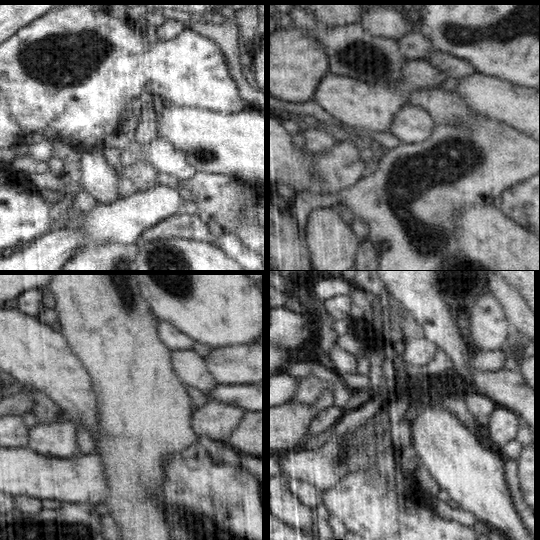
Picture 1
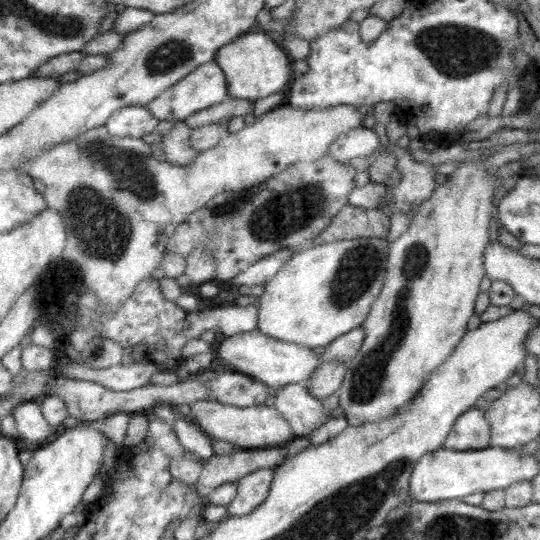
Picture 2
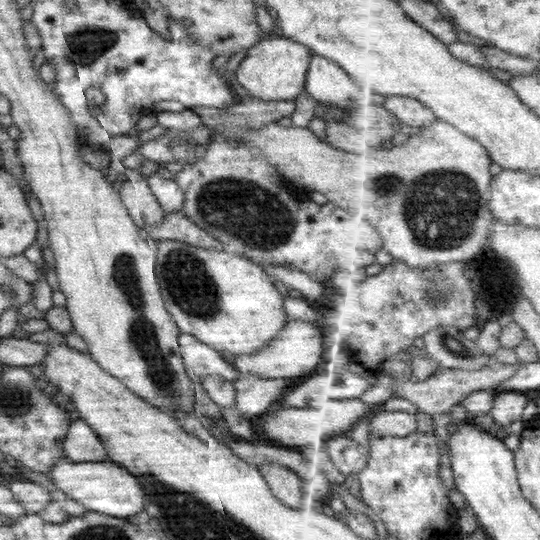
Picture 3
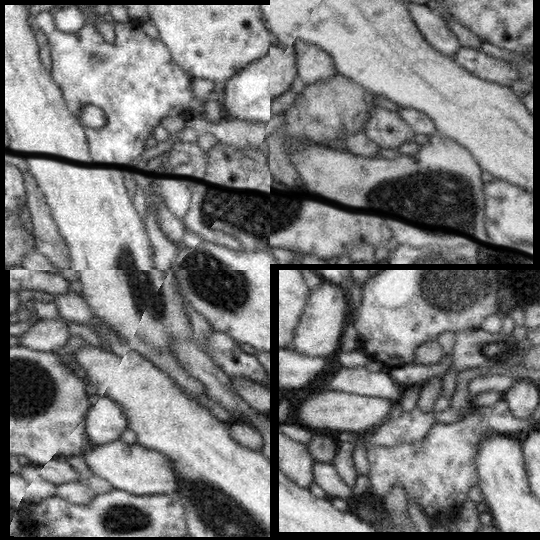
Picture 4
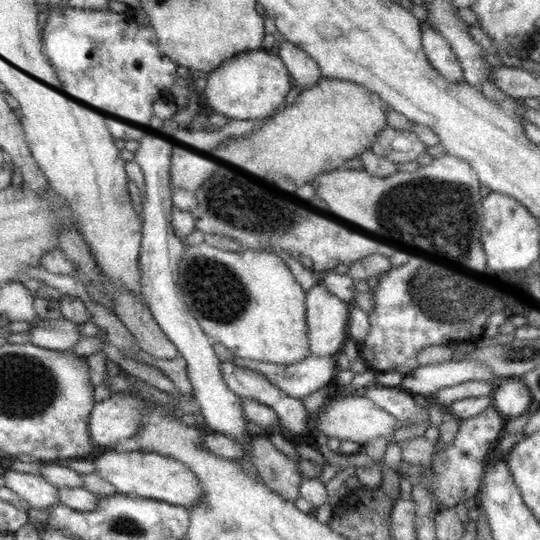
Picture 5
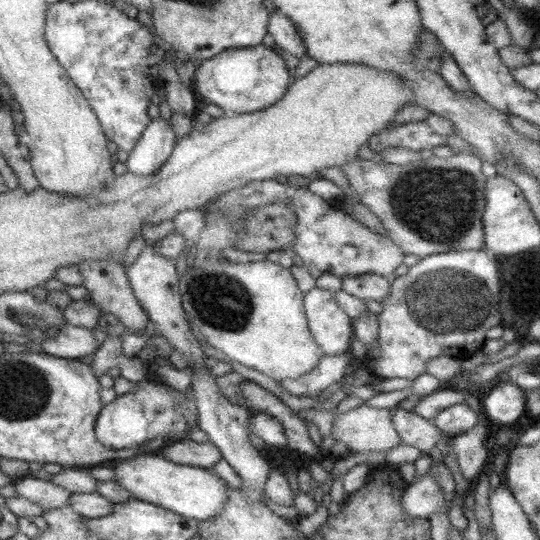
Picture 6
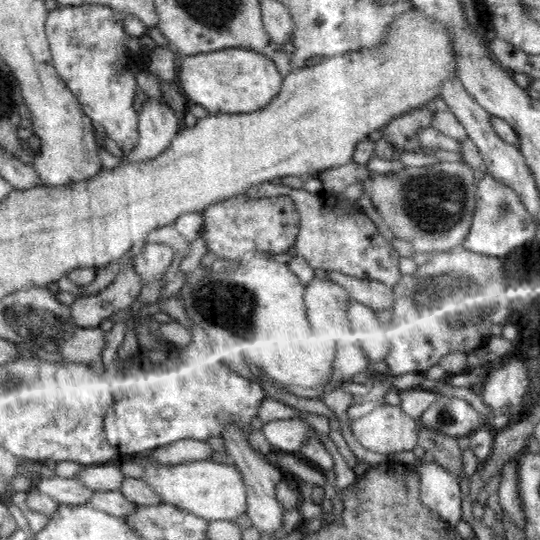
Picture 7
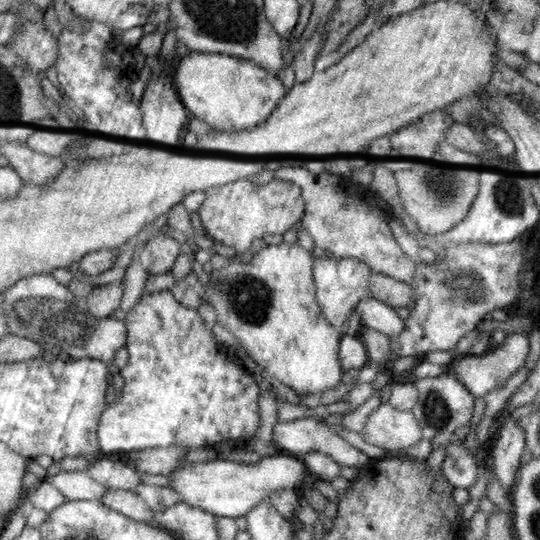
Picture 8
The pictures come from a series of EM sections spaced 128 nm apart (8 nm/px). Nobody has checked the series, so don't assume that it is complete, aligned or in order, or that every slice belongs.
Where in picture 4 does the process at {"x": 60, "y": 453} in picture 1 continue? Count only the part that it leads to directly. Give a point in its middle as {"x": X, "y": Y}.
{"x": 104, "y": 423}

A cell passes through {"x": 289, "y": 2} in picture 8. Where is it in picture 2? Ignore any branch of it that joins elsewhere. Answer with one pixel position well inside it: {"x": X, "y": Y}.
{"x": 206, "y": 87}

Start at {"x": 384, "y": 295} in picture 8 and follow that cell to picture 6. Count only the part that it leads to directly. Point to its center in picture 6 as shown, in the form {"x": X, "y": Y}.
{"x": 366, "y": 287}

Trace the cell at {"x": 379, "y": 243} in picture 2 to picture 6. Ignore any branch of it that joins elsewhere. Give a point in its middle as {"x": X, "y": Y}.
{"x": 253, "y": 312}

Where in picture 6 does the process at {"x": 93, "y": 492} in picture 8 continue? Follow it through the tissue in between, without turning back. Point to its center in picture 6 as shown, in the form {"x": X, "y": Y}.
{"x": 44, "y": 493}

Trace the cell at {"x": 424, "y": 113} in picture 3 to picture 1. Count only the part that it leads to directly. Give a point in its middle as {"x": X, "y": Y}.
{"x": 411, "y": 124}

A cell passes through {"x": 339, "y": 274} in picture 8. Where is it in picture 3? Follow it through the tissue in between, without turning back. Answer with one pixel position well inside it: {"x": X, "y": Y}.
{"x": 295, "y": 350}

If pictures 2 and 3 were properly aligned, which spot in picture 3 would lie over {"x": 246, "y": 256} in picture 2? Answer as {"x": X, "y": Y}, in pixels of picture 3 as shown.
{"x": 290, "y": 255}

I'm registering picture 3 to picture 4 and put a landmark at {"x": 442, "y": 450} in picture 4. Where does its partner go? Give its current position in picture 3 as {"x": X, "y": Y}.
{"x": 428, "y": 456}

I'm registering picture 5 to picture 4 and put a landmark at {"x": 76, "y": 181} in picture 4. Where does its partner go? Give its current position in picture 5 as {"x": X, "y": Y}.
{"x": 79, "y": 170}

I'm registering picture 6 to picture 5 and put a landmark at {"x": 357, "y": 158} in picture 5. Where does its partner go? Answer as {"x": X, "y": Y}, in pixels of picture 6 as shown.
{"x": 363, "y": 146}

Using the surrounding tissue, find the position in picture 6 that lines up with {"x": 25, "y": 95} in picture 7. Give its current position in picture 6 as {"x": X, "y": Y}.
{"x": 29, "y": 94}

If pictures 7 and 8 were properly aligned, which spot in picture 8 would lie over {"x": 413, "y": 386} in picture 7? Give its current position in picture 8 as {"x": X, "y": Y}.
{"x": 410, "y": 379}

